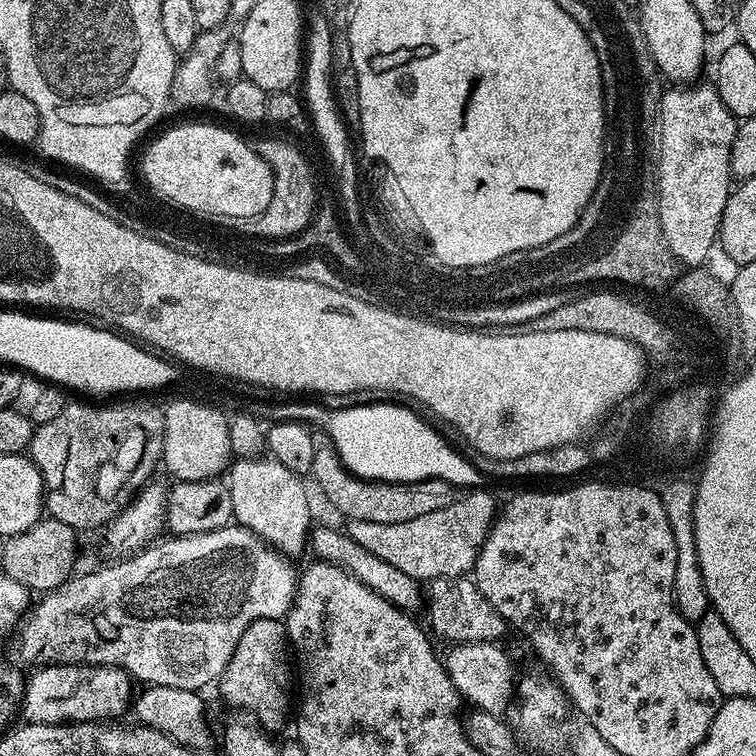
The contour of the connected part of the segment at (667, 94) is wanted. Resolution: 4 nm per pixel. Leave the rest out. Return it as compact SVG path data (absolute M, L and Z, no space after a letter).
M715 83L672 86L663 93L659 120L660 168L658 187L662 234L668 249L684 266L700 266L715 249L722 214L733 187L731 147L738 121L722 106Z

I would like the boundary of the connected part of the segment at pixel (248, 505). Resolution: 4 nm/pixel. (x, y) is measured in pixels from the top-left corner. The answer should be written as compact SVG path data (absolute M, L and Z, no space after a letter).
M271 458L237 459L226 476L232 489L232 514L235 523L249 528L258 538L271 544L281 556L300 556L309 547L309 535L314 528L312 504L308 501L305 481L290 474L282 462Z

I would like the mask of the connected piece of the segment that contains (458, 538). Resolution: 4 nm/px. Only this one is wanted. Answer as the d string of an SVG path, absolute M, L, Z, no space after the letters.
M472 490L465 500L453 499L450 506L442 510L430 510L422 518L410 518L410 522L362 522L348 520L346 533L354 542L390 563L410 578L421 582L448 580L451 576L467 577L476 567L480 548L498 516L498 504L485 490Z

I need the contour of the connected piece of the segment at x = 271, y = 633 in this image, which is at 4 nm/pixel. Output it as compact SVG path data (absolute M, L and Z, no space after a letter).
M259 619L258 622L251 623L246 633L242 634L218 681L221 696L236 708L248 712L258 710L257 723L270 734L276 734L276 731L283 728L287 718L289 721L292 710L290 670L286 658L289 646L287 629L281 619Z

